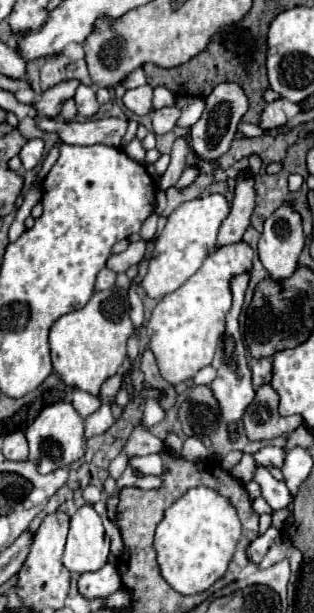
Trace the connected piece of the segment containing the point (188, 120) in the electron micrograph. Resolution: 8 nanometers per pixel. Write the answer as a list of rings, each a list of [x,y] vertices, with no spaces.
[[[178,96],[176,104],[182,110],[182,116],[178,118],[178,126],[192,128],[198,122],[198,118],[200,118],[200,114],[204,110],[204,100],[202,98],[192,100],[190,96]]]

